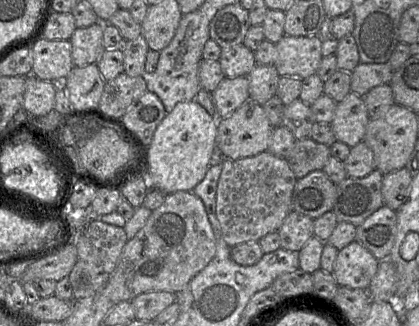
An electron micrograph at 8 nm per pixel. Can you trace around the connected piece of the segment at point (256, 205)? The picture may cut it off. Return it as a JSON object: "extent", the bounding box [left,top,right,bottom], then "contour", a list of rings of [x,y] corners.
{"extent":[216,151,295,247],"contour":[[[269,151],[236,160],[224,159],[216,192],[216,215],[223,239],[233,247],[247,241],[259,241],[270,232],[277,232],[293,210],[295,177],[288,161]]]}

